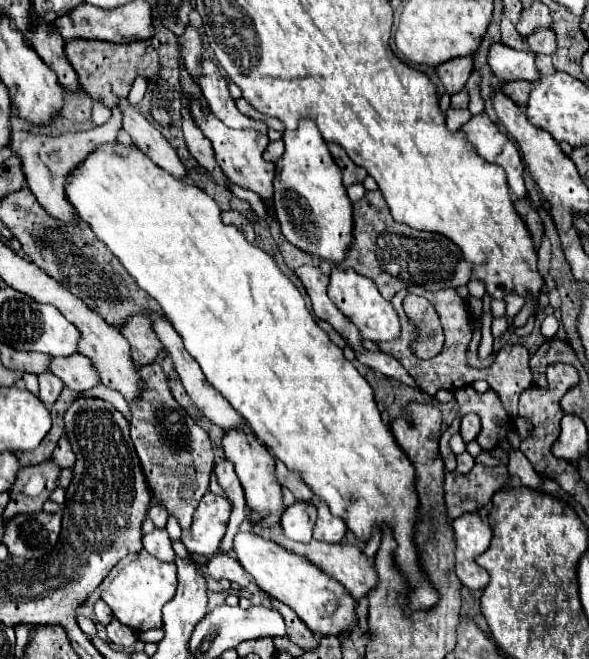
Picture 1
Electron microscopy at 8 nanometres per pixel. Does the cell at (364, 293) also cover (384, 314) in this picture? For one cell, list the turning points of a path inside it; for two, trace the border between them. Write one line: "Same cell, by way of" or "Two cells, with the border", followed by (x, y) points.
Same cell, by way of (372, 310)

